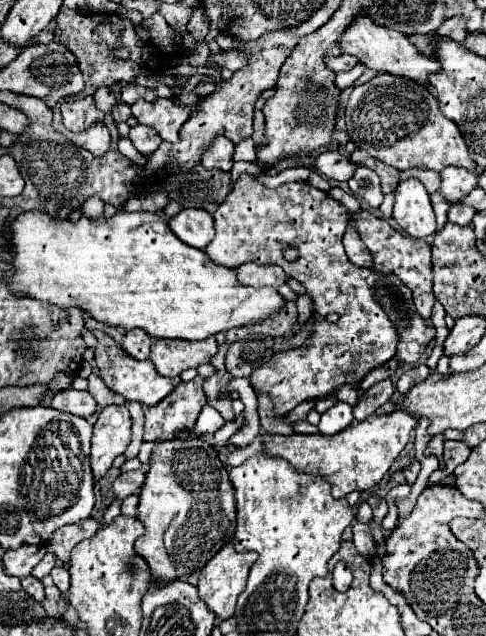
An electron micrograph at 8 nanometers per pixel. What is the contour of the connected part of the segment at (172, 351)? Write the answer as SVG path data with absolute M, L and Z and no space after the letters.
M215 338L201 342L189 340L155 340L151 346L151 362L161 376L179 376L187 368L197 368L217 354Z

